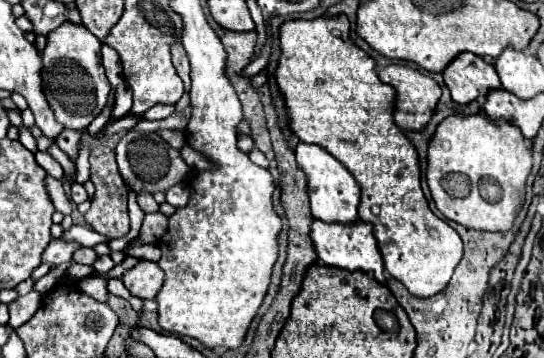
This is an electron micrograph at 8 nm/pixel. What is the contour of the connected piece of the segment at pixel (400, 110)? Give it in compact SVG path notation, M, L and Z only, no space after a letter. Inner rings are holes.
M401 64L383 68L379 72L379 80L395 88L395 124L403 130L421 130L429 122L437 100L441 98L439 84L431 76Z

